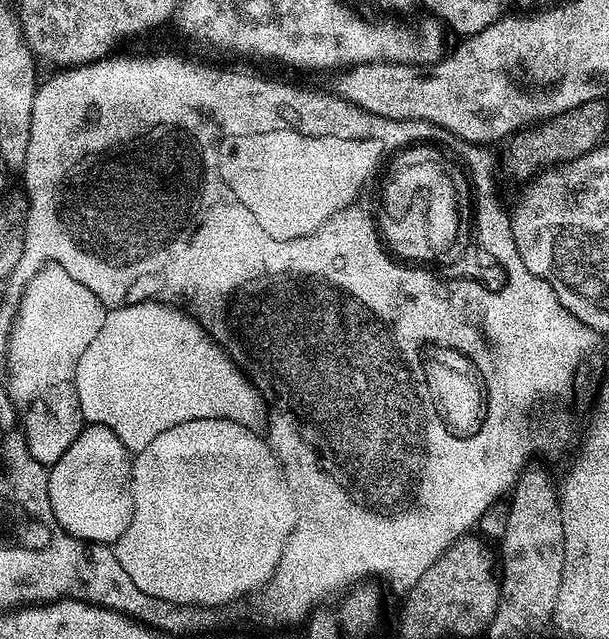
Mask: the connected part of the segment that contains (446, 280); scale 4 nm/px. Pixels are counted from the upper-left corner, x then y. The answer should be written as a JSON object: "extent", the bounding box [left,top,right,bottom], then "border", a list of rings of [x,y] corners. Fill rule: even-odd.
{"extent":[17,53,592,623],"border":[[[163,53],[163,54],[161,54],[161,55],[160,55],[160,57],[115,57],[115,56],[116,56],[116,55],[111,55],[111,56],[108,56],[108,57],[107,57],[107,58],[106,58],[106,59],[104,59],[104,60],[102,60],[102,61],[92,61],[92,62],[91,62],[91,64],[89,64],[89,65],[77,65],[77,66],[74,66],[74,67],[67,67],[67,68],[64,68],[64,69],[63,69],[63,70],[62,70],[62,71],[59,71],[59,72],[56,72],[56,73],[59,73],[59,74],[57,74],[57,75],[56,75],[56,77],[51,77],[51,78],[49,78],[49,79],[48,79],[48,81],[47,81],[47,82],[45,82],[45,83],[44,83],[44,85],[43,85],[43,82],[42,82],[42,84],[40,84],[40,85],[39,85],[39,86],[38,86],[38,89],[37,89],[37,92],[36,92],[36,94],[35,94],[35,102],[34,102],[34,103],[33,103],[33,115],[32,115],[32,116],[31,116],[31,142],[30,142],[30,143],[29,143],[29,147],[28,147],[28,148],[27,148],[27,154],[26,154],[26,155],[25,155],[25,163],[24,163],[24,164],[23,164],[23,167],[22,167],[22,170],[21,170],[21,176],[23,176],[23,185],[24,185],[24,187],[23,187],[23,186],[22,186],[22,188],[23,188],[23,189],[24,189],[24,190],[25,190],[25,193],[26,193],[26,196],[27,196],[27,197],[28,197],[28,198],[29,198],[29,200],[30,200],[30,203],[31,203],[31,210],[30,210],[30,211],[29,211],[29,215],[28,215],[28,216],[27,216],[27,230],[26,230],[26,231],[25,231],[25,247],[24,247],[24,248],[23,248],[23,250],[22,250],[22,251],[21,251],[21,259],[20,259],[20,260],[19,260],[19,267],[18,267],[18,270],[17,270],[17,273],[18,273],[18,276],[20,276],[20,275],[21,275],[21,276],[23,276],[23,279],[30,279],[30,278],[31,278],[31,277],[32,277],[32,276],[33,276],[33,274],[35,274],[35,272],[37,272],[37,271],[39,271],[39,270],[42,270],[42,269],[43,269],[43,268],[44,268],[44,267],[43,267],[43,266],[42,266],[42,265],[43,265],[43,264],[45,264],[45,265],[44,265],[44,266],[46,266],[46,265],[47,265],[47,264],[48,264],[48,263],[50,263],[50,264],[51,264],[51,265],[59,265],[59,266],[60,266],[60,267],[61,267],[61,268],[62,268],[62,269],[64,269],[64,270],[65,270],[65,271],[69,271],[69,275],[73,275],[73,279],[77,279],[77,283],[85,283],[85,287],[89,287],[89,291],[93,291],[93,295],[97,295],[97,299],[101,299],[101,303],[102,303],[102,304],[103,304],[103,305],[104,305],[104,307],[106,307],[106,308],[107,308],[107,309],[108,309],[108,310],[113,310],[113,309],[117,309],[117,308],[125,308],[125,306],[127,306],[127,305],[133,305],[133,304],[141,304],[141,303],[142,303],[142,301],[158,301],[158,302],[166,302],[166,303],[182,303],[182,304],[183,304],[183,305],[184,305],[184,306],[187,306],[187,307],[189,307],[189,309],[190,309],[190,312],[191,312],[191,313],[192,313],[192,314],[194,314],[194,316],[195,316],[195,317],[197,317],[197,318],[199,318],[199,319],[201,319],[201,322],[202,322],[202,324],[203,324],[203,326],[204,326],[204,328],[205,328],[205,329],[206,329],[206,330],[207,330],[207,331],[208,331],[208,333],[210,333],[210,334],[211,334],[211,335],[212,335],[212,336],[213,336],[213,338],[215,338],[215,340],[216,340],[216,341],[218,341],[218,343],[219,343],[219,346],[220,346],[220,347],[221,347],[221,348],[222,348],[222,349],[225,349],[225,350],[226,350],[226,351],[227,351],[227,353],[228,353],[228,354],[229,354],[229,355],[230,355],[230,357],[234,357],[234,358],[235,358],[235,364],[236,364],[236,365],[238,365],[238,366],[239,366],[239,368],[240,368],[240,369],[242,369],[242,370],[243,370],[243,372],[244,372],[244,373],[246,373],[246,374],[247,374],[247,376],[248,376],[248,377],[250,377],[250,378],[251,378],[251,383],[252,383],[252,385],[254,385],[254,386],[255,386],[255,388],[256,388],[256,389],[258,389],[258,390],[260,390],[260,391],[263,391],[263,392],[262,392],[262,394],[263,394],[263,398],[264,398],[264,400],[265,400],[265,401],[266,401],[266,402],[267,402],[267,407],[268,407],[268,410],[267,410],[267,430],[266,430],[266,432],[265,432],[265,433],[266,433],[266,436],[267,436],[267,437],[268,437],[268,438],[269,438],[269,444],[270,444],[270,447],[271,447],[271,449],[272,449],[272,450],[273,450],[273,451],[274,451],[274,453],[275,453],[275,458],[277,458],[277,460],[278,460],[278,461],[279,461],[279,462],[280,462],[280,463],[281,463],[281,467],[282,467],[282,468],[283,468],[283,474],[284,474],[284,475],[285,475],[285,479],[286,479],[286,480],[287,480],[287,482],[288,482],[288,483],[289,483],[289,487],[290,487],[290,488],[291,488],[291,494],[292,494],[292,495],[293,495],[293,499],[294,499],[294,500],[295,500],[295,506],[296,506],[296,507],[297,507],[297,511],[298,511],[298,512],[299,512],[299,519],[298,519],[298,521],[296,521],[296,523],[295,523],[295,530],[293,530],[293,532],[292,532],[292,533],[291,533],[291,534],[290,534],[290,535],[289,535],[289,539],[288,539],[288,540],[287,540],[287,542],[286,542],[286,543],[285,543],[285,551],[281,551],[281,563],[277,563],[277,571],[276,571],[276,572],[275,572],[275,574],[273,574],[273,576],[271,576],[271,579],[270,579],[270,582],[269,582],[269,590],[270,590],[270,589],[271,589],[271,609],[272,609],[272,611],[273,611],[273,612],[275,612],[275,617],[276,617],[276,619],[277,619],[277,620],[279,620],[279,621],[299,621],[299,622],[298,622],[298,623],[303,623],[303,622],[306,622],[306,620],[307,620],[307,618],[308,618],[308,617],[310,617],[310,616],[311,616],[311,614],[312,614],[312,612],[313,612],[313,610],[314,610],[314,609],[315,609],[315,608],[316,608],[316,606],[318,606],[318,605],[319,605],[319,604],[320,604],[320,603],[323,603],[323,602],[326,602],[326,601],[323,601],[323,600],[325,600],[325,599],[326,599],[326,597],[327,597],[327,596],[329,596],[329,595],[330,595],[330,593],[335,593],[335,592],[337,592],[337,591],[338,591],[338,589],[343,589],[343,588],[345,588],[345,589],[344,589],[344,590],[346,590],[346,589],[347,589],[347,588],[348,588],[348,587],[351,587],[351,586],[354,586],[354,585],[355,585],[355,584],[356,584],[356,583],[359,583],[359,582],[362,582],[362,581],[359,581],[359,580],[361,580],[361,579],[362,579],[362,577],[384,577],[384,579],[385,579],[385,580],[387,580],[387,581],[392,581],[392,583],[393,583],[393,584],[395,584],[395,585],[396,585],[396,587],[397,587],[397,588],[399,588],[399,589],[400,589],[400,591],[406,591],[406,590],[408,590],[408,589],[411,589],[411,588],[413,588],[413,587],[414,587],[414,586],[415,586],[415,584],[416,584],[416,583],[417,583],[417,579],[421,579],[421,575],[425,575],[425,571],[429,571],[429,567],[433,567],[433,563],[437,563],[437,559],[441,559],[441,555],[442,555],[442,554],[443,554],[443,552],[444,552],[444,551],[445,551],[445,550],[446,550],[446,549],[447,549],[447,548],[449,548],[449,546],[451,546],[451,545],[452,545],[452,544],[453,544],[453,543],[454,543],[454,541],[457,541],[457,540],[459,540],[459,538],[460,538],[460,537],[462,537],[462,536],[464,536],[464,534],[466,534],[466,533],[467,533],[467,532],[468,532],[468,529],[467,529],[467,525],[471,525],[471,526],[474,526],[474,525],[475,525],[475,524],[476,524],[476,521],[477,521],[477,519],[478,519],[478,518],[479,518],[479,517],[481,517],[481,516],[483,516],[483,515],[485,515],[485,511],[487,511],[487,510],[488,510],[488,508],[489,508],[489,506],[490,506],[490,505],[491,505],[491,504],[493,504],[493,503],[494,503],[494,502],[495,502],[495,501],[498,501],[498,500],[500,500],[500,498],[502,498],[502,497],[503,497],[503,496],[504,496],[504,495],[507,495],[507,494],[510,494],[510,492],[511,492],[511,490],[512,490],[512,489],[514,489],[514,488],[515,488],[515,481],[516,481],[516,479],[517,479],[517,478],[518,478],[518,477],[519,477],[519,472],[520,472],[520,471],[522,471],[522,469],[525,469],[525,468],[527,468],[527,466],[528,466],[528,464],[529,464],[529,456],[528,456],[528,452],[529,452],[529,449],[531,449],[531,447],[533,447],[533,446],[535,446],[535,445],[539,445],[539,444],[542,444],[542,441],[543,441],[543,440],[546,440],[546,439],[547,439],[547,438],[550,438],[550,437],[551,437],[551,436],[552,436],[552,433],[551,433],[551,428],[553,428],[553,427],[554,427],[554,425],[559,425],[559,424],[561,424],[561,423],[562,423],[562,421],[563,421],[563,420],[565,420],[565,419],[566,419],[566,417],[567,417],[567,416],[569,416],[569,415],[570,415],[570,413],[571,413],[571,378],[573,378],[573,377],[574,377],[574,375],[575,375],[575,372],[577,372],[577,371],[578,371],[578,369],[579,369],[579,364],[581,364],[581,363],[582,363],[582,361],[583,361],[583,359],[582,359],[582,357],[583,357],[583,356],[585,356],[585,355],[586,355],[586,353],[587,353],[587,348],[589,348],[589,347],[590,347],[590,345],[591,345],[591,337],[592,337],[592,334],[591,334],[591,333],[590,333],[590,332],[589,332],[589,330],[588,330],[588,328],[587,328],[587,326],[586,326],[586,325],[580,325],[580,323],[579,323],[579,320],[577,320],[577,318],[575,318],[575,317],[573,317],[573,316],[572,316],[572,315],[571,315],[571,312],[570,312],[570,311],[568,311],[568,309],[564,309],[564,307],[563,307],[563,305],[562,305],[562,304],[561,304],[561,302],[560,302],[560,301],[556,301],[556,300],[555,300],[555,292],[554,292],[554,291],[553,291],[553,287],[549,287],[549,286],[548,286],[548,285],[545,285],[545,284],[542,284],[542,283],[541,283],[541,282],[540,282],[540,281],[538,281],[538,279],[536,279],[536,277],[532,277],[532,275],[531,275],[531,273],[530,273],[530,271],[528,271],[528,270],[527,270],[527,269],[525,269],[525,268],[524,268],[524,267],[523,267],[523,264],[522,264],[522,263],[521,263],[521,255],[520,255],[520,254],[519,254],[519,253],[516,253],[516,251],[515,251],[515,244],[514,244],[514,243],[513,243],[513,239],[512,239],[512,238],[511,238],[511,236],[510,236],[510,235],[509,235],[509,213],[508,213],[508,210],[507,210],[507,209],[506,209],[506,208],[505,208],[505,209],[504,209],[504,210],[503,210],[503,209],[502,209],[502,207],[501,207],[501,206],[499,206],[499,205],[498,205],[498,203],[497,203],[497,202],[495,202],[495,165],[496,165],[496,169],[497,169],[497,161],[496,161],[496,158],[495,158],[495,161],[494,161],[494,159],[493,159],[493,158],[491,158],[491,152],[492,152],[492,150],[491,150],[491,149],[490,149],[490,148],[487,148],[487,147],[484,147],[484,146],[482,146],[482,145],[474,145],[474,144],[473,144],[473,143],[469,143],[469,142],[468,142],[468,141],[462,141],[462,139],[461,139],[461,138],[460,138],[460,137],[458,137],[458,136],[457,136],[457,135],[455,135],[455,134],[453,134],[453,133],[450,133],[450,132],[449,132],[449,131],[447,131],[447,130],[445,130],[445,129],[442,129],[442,128],[441,128],[441,127],[437,127],[437,126],[436,126],[436,125],[431,125],[431,124],[429,124],[429,122],[428,122],[428,121],[394,121],[394,120],[393,120],[393,119],[385,119],[385,118],[384,118],[384,117],[382,117],[382,116],[381,116],[381,115],[373,115],[373,114],[372,114],[372,113],[370,113],[370,112],[369,112],[369,111],[365,111],[365,110],[364,110],[364,109],[362,109],[362,107],[360,107],[360,105],[355,105],[355,104],[353,104],[353,103],[352,103],[352,101],[347,101],[347,100],[345,100],[345,99],[344,99],[344,97],[340,97],[340,96],[338,96],[338,95],[336,95],[336,94],[335,94],[335,93],[334,93],[334,92],[331,92],[331,93],[332,93],[332,94],[331,94],[331,93],[318,93],[318,91],[317,91],[317,90],[315,90],[315,89],[298,89],[298,87],[297,87],[297,86],[295,86],[295,85],[286,85],[286,83],[285,83],[285,82],[283,82],[283,81],[266,81],[266,79],[265,79],[265,78],[263,78],[263,77],[254,77],[254,75],[253,75],[253,74],[251,74],[251,73],[234,73],[234,71],[233,71],[233,70],[231,70],[231,69],[223,69],[223,70],[219,70],[219,69],[210,69],[210,67],[209,67],[209,66],[207,66],[207,65],[198,65],[198,63],[197,63],[197,62],[195,62],[195,61],[186,61],[186,59],[185,59],[185,58],[183,58],[183,57],[170,57],[170,55],[169,55],[169,54],[167,54],[167,53]],[[398,149],[407,149],[407,150],[405,150],[405,151],[404,151],[404,153],[399,153],[399,154],[397,154],[397,155],[396,155],[396,157],[395,157],[395,158],[393,158],[393,159],[392,159],[392,161],[391,161],[391,162],[389,162],[389,163],[388,163],[388,165],[387,165],[387,174],[385,174],[385,175],[384,175],[384,177],[382,177],[382,173],[383,173],[383,157],[387,157],[387,156],[389,156],[389,155],[390,155],[390,153],[395,153],[395,152],[397,152],[397,151],[398,151]]]}

